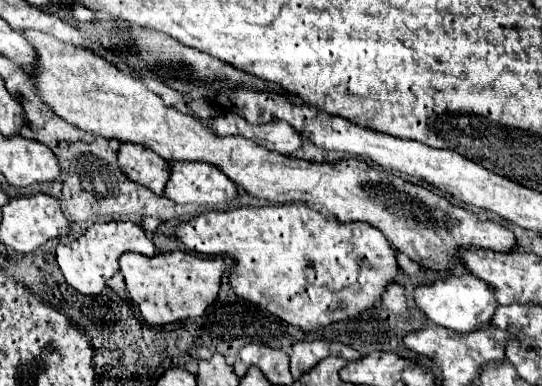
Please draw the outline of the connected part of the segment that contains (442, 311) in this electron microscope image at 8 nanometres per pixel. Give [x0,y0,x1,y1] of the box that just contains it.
[413,274,497,332]

